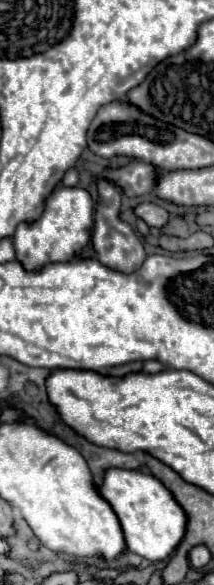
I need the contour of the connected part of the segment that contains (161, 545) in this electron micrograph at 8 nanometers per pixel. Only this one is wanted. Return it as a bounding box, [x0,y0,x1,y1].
[97,468,185,562]

